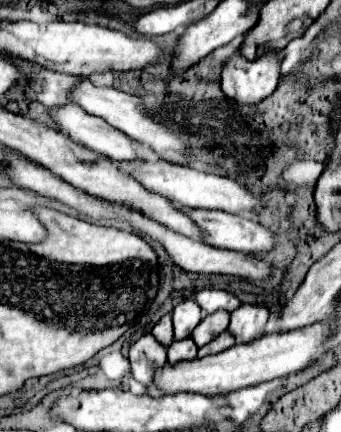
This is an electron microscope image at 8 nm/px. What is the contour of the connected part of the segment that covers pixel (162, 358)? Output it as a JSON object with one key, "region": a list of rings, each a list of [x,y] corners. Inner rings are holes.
{"region":[[[144,334],[134,344],[130,344],[130,364],[132,376],[148,386],[152,382],[154,368],[166,364],[166,348],[152,334]]]}

